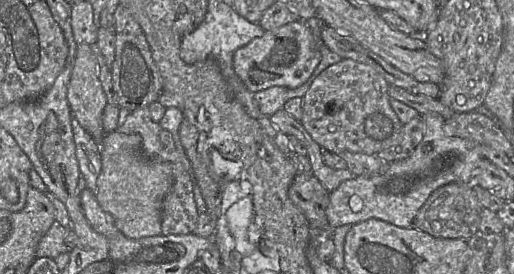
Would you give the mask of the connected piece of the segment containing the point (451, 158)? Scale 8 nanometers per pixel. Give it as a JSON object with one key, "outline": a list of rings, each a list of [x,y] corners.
{"outline":[[[438,113],[422,115],[425,123],[423,139],[405,159],[387,163],[383,172],[371,177],[353,177],[342,182],[329,194],[326,210],[330,229],[378,219],[400,228],[411,228],[414,218],[429,196],[450,183],[472,184],[472,172],[482,156],[471,141],[448,137],[443,131],[445,118]]]}

